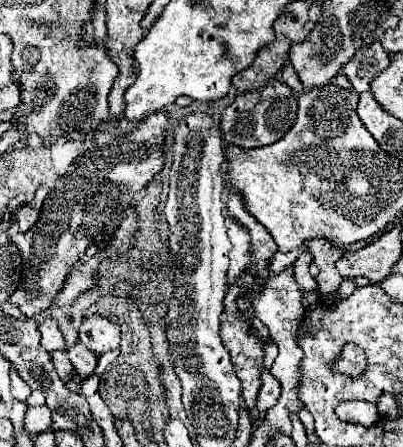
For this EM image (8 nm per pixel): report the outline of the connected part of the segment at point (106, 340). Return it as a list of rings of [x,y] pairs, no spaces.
[[[91,315],[79,327],[79,341],[97,355],[103,355],[109,349],[119,347],[119,323]]]

